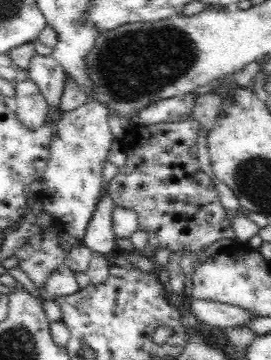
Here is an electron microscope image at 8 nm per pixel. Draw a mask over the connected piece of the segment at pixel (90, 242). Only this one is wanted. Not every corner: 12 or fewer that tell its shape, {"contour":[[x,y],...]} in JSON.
{"contour":[[109,195],[85,229],[85,249],[110,256],[117,251]]}

